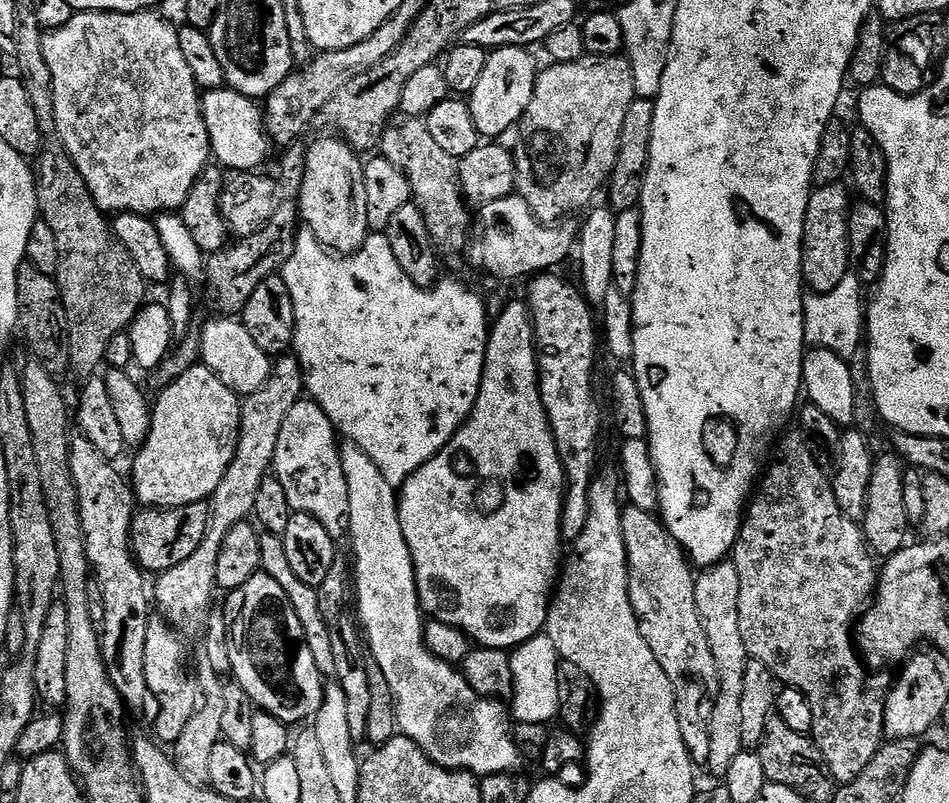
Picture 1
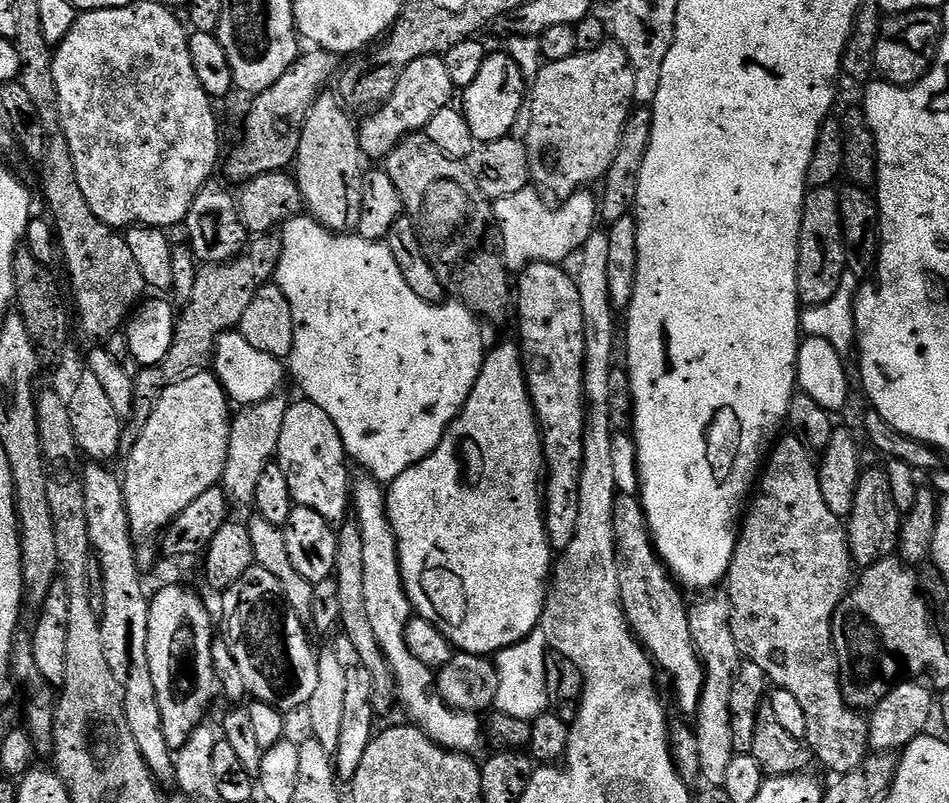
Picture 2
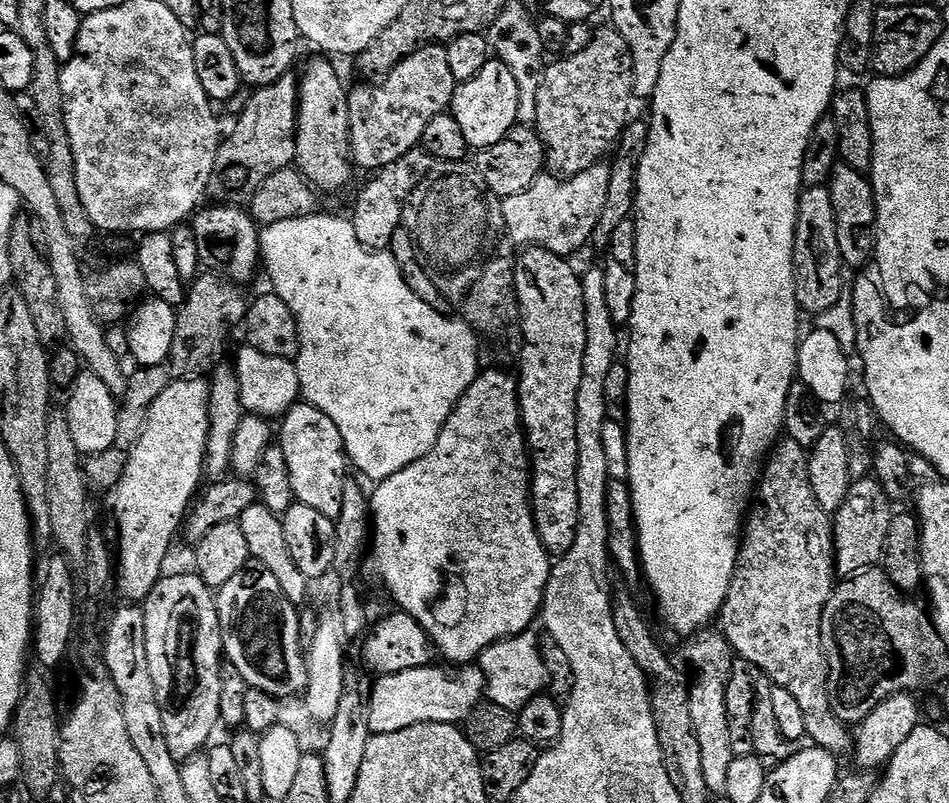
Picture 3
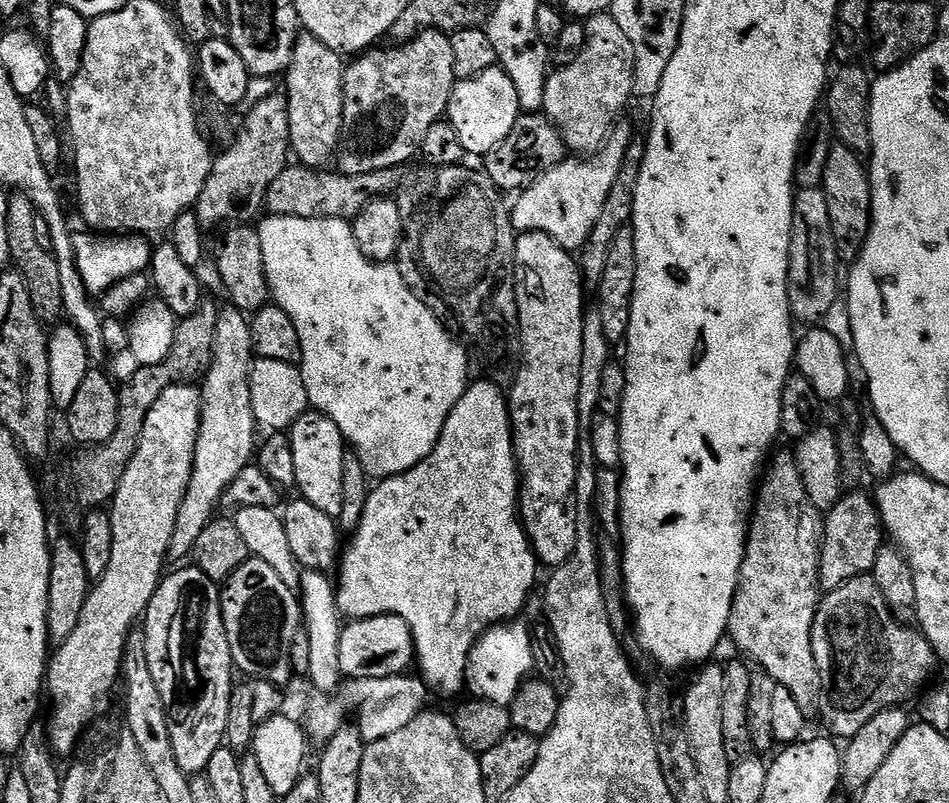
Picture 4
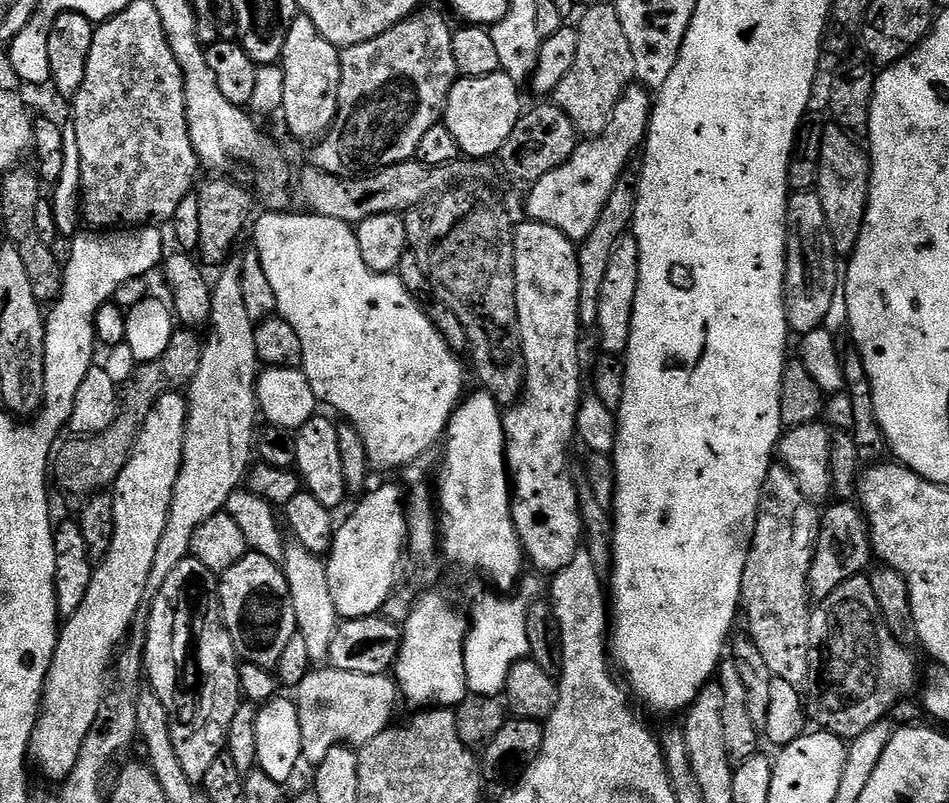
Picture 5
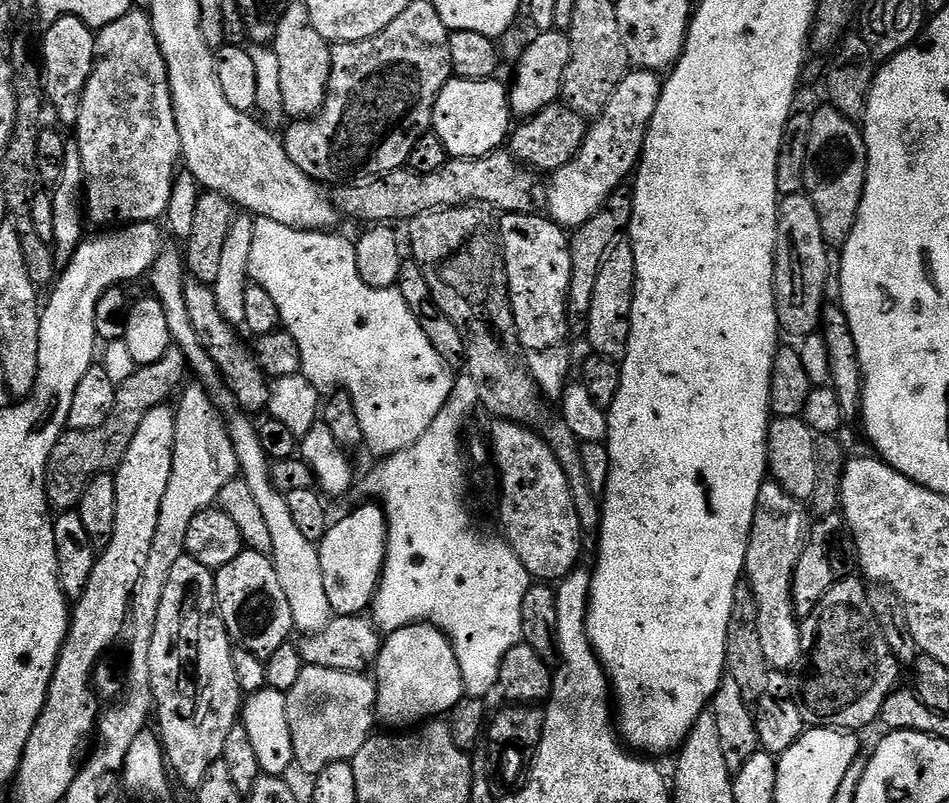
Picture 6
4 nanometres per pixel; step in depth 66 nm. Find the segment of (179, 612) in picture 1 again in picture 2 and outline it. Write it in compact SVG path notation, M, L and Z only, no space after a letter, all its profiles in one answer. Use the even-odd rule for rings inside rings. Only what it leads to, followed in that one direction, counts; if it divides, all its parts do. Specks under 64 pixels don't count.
M277 394L257 404L243 405L233 415L230 446L226 454L226 466L222 477L222 487L233 505L253 503L262 470L276 460L278 438L282 438L282 421L286 418L289 405L289 401L283 400L282 397L283 395Z

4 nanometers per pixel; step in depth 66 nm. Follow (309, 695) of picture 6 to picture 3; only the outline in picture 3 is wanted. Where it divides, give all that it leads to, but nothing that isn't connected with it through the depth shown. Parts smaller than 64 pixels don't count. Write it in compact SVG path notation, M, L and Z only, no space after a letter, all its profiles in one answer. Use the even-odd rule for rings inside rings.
M475 663L445 669L436 667L402 670L397 676L379 677L371 685L368 709L373 734L394 734L394 730L406 730L406 726L419 724L460 726L485 703L488 680Z

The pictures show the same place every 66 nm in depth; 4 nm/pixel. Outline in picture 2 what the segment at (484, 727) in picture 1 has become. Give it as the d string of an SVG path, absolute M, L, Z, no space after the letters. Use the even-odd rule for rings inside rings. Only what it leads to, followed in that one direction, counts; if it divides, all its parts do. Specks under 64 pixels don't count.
M360 474L360 477L355 477L354 483L350 488L350 500L354 505L354 516L355 519L360 521L360 529L362 530L362 542L364 543L364 569L366 570L366 611L368 611L370 622L374 626L374 638L379 642L380 648L384 651L384 657L388 659L388 671L394 674L394 678L396 679L396 691L398 693L398 700L405 704L408 707L408 712L412 717L410 717L411 723L415 725L415 727L421 728L424 733L428 735L435 744L441 744L444 748L449 748L452 752L462 752L465 754L476 754L476 751L480 748L480 743L485 743L486 736L482 731L482 722L480 726L481 717L474 712L458 712L451 708L449 708L448 704L445 700L441 699L439 693L437 692L438 684L434 679L433 669L428 668L422 662L418 662L418 658L414 658L414 654L408 648L408 621L412 619L414 615L414 609L408 600L408 595L406 594L406 590L404 589L404 579L402 578L402 574L400 573L400 555L398 554L398 546L396 545L396 535L394 534L394 530L390 526L390 522L388 521L388 501L386 499L386 488L385 485L381 484L380 481L375 480L374 477L369 476L367 474Z

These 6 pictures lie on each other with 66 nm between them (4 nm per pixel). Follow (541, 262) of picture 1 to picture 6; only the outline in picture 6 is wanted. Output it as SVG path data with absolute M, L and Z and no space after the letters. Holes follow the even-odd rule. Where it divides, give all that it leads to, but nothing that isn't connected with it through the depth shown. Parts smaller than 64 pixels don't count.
M629 70L624 75L618 90L614 90L610 102L606 102L606 110L591 121L576 157L547 177L548 193L545 196L543 193L542 204L544 200L549 220L565 230L581 228L627 181L624 179L635 173L644 153L648 123L654 118L661 87L661 77L655 71Z

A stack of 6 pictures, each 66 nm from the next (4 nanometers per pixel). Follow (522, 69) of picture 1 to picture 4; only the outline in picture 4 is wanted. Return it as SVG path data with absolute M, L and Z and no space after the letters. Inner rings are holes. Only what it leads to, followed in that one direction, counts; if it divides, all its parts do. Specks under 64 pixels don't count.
M497 66L453 86L446 119L454 126L465 153L469 157L483 158L489 152L494 152L499 144L506 142L506 134L514 130L516 119L521 114L518 93L514 90L513 82L504 69Z

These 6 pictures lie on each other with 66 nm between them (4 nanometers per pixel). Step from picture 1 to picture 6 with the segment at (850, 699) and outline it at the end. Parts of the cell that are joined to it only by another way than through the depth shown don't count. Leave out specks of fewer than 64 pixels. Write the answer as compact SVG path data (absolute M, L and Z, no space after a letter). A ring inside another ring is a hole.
M771 478L765 479L764 485L758 490L744 576L758 606L758 638L762 638L762 651L773 669L788 668L792 660L801 659L801 621L792 605L792 583L794 570L806 543L804 512L806 516L805 505L795 500L779 482Z

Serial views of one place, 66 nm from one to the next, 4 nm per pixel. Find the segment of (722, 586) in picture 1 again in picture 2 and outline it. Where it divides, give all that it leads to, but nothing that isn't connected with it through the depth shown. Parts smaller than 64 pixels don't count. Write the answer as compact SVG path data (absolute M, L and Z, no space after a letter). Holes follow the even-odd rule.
M720 590L701 595L704 597L696 605L693 603L688 613L690 634L696 643L696 653L704 663L704 689L694 717L694 731L698 738L700 755L700 776L708 779L707 783L712 786L723 785L724 775L734 755L734 726L730 702L736 671L742 663L740 651L734 642L734 634L730 630L728 597L723 591L718 591Z

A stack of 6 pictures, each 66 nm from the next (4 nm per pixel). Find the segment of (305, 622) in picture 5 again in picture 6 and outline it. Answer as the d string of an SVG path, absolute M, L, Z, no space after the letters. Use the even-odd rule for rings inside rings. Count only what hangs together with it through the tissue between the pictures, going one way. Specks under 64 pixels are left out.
M239 415L230 420L234 454L238 454L240 463L239 475L254 493L258 507L262 509L262 519L266 521L266 527L270 530L272 565L278 574L278 582L282 586L282 591L286 594L286 602L290 602L293 629L297 633L304 632L300 634L305 637L310 637L322 631L323 628L327 628L334 615L330 601L326 598L319 550L313 540L306 538L302 535L302 530L298 530L294 517L290 515L287 495L279 492L274 486L270 459L263 452L257 425L252 425L247 415Z

